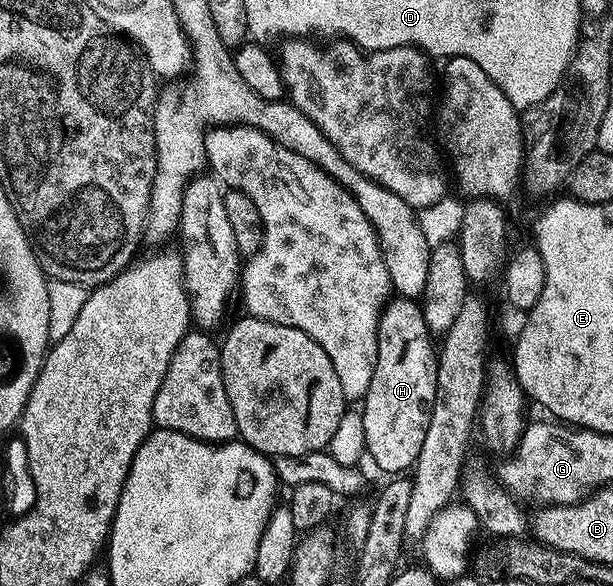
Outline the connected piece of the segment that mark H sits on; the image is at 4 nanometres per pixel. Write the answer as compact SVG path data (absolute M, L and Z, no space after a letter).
M398 297L386 302L386 308L382 310L382 317L378 320L376 371L372 371L372 383L368 383L368 391L360 405L364 419L366 453L384 472L390 473L386 475L402 475L413 470L414 461L424 444L424 435L428 435L428 423L434 410L438 386L438 355L436 341L432 338L434 337L422 313L422 305L417 300Z

